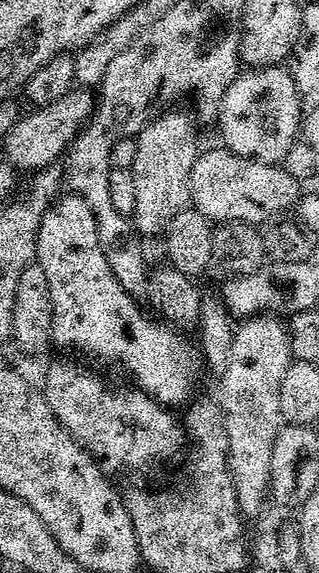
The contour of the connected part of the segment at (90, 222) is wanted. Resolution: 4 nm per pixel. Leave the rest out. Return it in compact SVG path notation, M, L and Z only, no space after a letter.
M64 196L53 203L49 212L45 212L39 233L37 264L45 268L45 276L49 280L49 292L55 309L51 341L56 347L76 350L77 353L84 354L84 356L79 355L84 359L92 358L103 366L120 366L125 373L131 374L132 380L135 381L132 383L138 389L150 394L162 406L183 408L192 401L195 385L199 382L199 366L201 370L196 347L192 343L191 347L183 339L186 337L176 332L170 325L159 320L154 322L139 307L142 306L140 299L134 298L129 292L125 292L125 288L121 288L121 280L113 276L113 268L109 268L109 260L105 252L101 252L101 236L97 228L97 220L89 204L85 204L85 200Z

